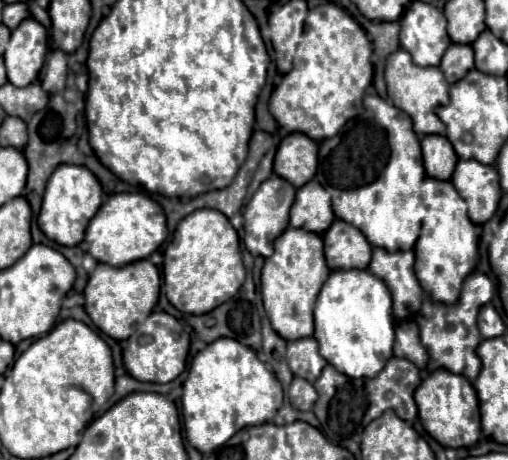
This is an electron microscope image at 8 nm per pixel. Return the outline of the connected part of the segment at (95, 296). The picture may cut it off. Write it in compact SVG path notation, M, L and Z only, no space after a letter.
M136 260L124 266L98 264L90 274L88 284L84 288L84 310L92 318L92 322L110 338L126 340L142 320L154 310L160 296L160 272L148 260Z

